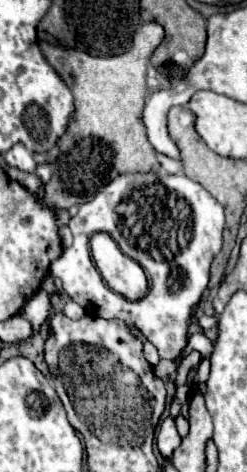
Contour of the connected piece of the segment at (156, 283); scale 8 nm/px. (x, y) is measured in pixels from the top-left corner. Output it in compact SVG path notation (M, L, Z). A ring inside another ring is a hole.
M121 174L97 192L93 200L79 206L77 216L69 222L73 244L51 262L49 274L61 280L65 294L83 306L87 314L133 322L145 338L153 342L161 358L177 360L187 346L191 312L209 284L211 260L221 250L223 224L223 206L185 174ZM97 232L107 232L115 242L125 242L125 254L137 260L145 270L151 286L141 300L131 302L121 294L115 294L101 280L101 274L91 260L89 246L91 236ZM179 262L181 266L187 264L189 270L179 268L177 280L173 266L179 266Z

